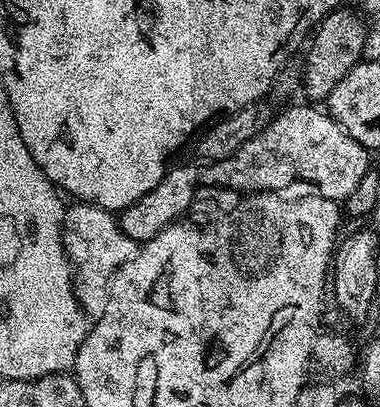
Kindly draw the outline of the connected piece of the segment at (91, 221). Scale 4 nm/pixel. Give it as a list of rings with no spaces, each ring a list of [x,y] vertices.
[[[75,201],[63,212],[63,248],[71,263],[71,284],[79,307],[88,320],[97,320],[105,313],[111,278],[125,261],[135,256],[137,244],[119,228],[119,220],[112,212]]]

